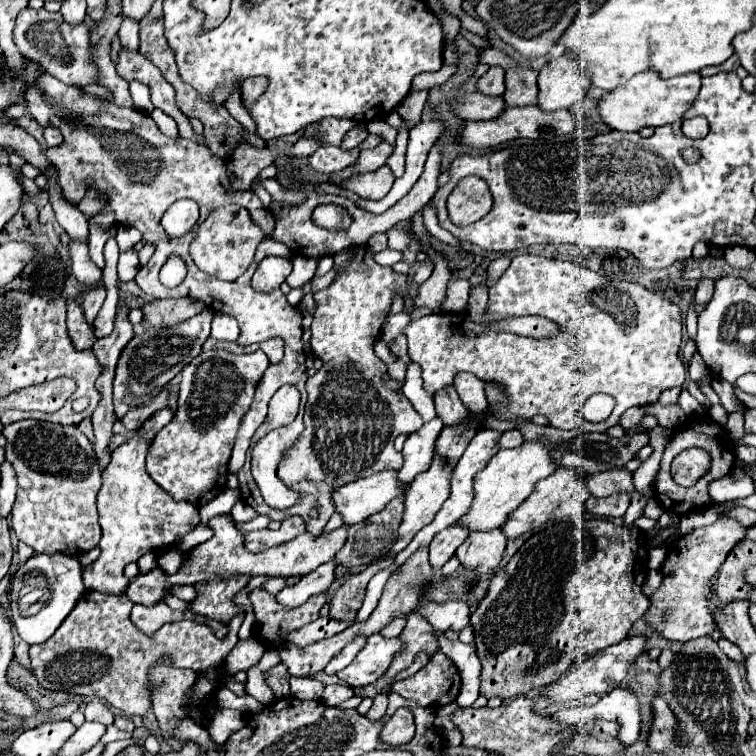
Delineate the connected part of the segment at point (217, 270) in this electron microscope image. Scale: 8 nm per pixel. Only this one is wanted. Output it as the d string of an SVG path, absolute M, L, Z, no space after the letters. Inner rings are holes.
M228 205L228 207L216 209L198 227L198 233L190 245L190 255L202 271L214 277L220 277L224 281L234 281L248 269L256 253L256 247L258 243L262 243L264 237L266 237L264 231L260 229L258 223L254 223L248 209L238 205Z

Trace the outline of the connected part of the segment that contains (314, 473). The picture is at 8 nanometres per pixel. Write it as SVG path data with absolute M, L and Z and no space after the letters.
M356 245L350 251L352 257L348 265L338 271L336 279L326 289L314 293L316 313L310 327L310 345L314 355L322 359L322 367L306 381L308 403L314 403L314 409L304 413L306 429L278 469L280 479L306 497L290 509L272 509L262 499L251 473L253 447L264 435L289 425L296 417L300 393L294 385L282 385L270 399L268 417L254 433L244 467L236 473L242 501L274 521L282 521L288 515L300 515L306 521L306 531L314 535L324 529L334 513L332 493L342 485L378 473L380 469L400 469L402 453L394 449L394 439L400 433L412 433L424 425L424 419L412 403L404 395L394 393L384 385L388 367L374 353L374 341L380 337L380 327L390 313L392 299L394 295L408 295L410 277L394 273L392 267L378 265L374 261L376 253L368 245Z

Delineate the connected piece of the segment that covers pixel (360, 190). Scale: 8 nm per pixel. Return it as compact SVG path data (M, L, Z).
M388 165L380 167L376 173L368 173L368 175L360 175L360 177L350 177L348 185L344 185L344 189L350 189L354 193L358 193L364 199L380 199L388 193L388 189L392 187L394 175L390 171Z

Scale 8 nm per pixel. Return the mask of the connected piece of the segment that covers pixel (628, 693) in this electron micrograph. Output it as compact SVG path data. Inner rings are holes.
M616 687L606 693L594 707L584 707L590 713L588 719L606 719L620 723L620 741L632 745L640 737L642 713L638 695L628 687Z

